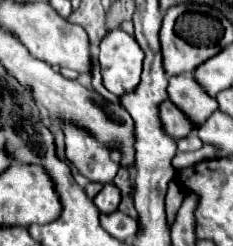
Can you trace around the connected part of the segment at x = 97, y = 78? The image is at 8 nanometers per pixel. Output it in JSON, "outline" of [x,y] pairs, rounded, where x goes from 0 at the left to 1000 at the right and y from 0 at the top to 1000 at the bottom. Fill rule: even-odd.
{"outline":[[[403,236],[403,276],[386,285],[395,293],[395,358],[412,374],[429,374],[429,390],[455,390],[455,407],[489,407],[489,423],[515,423],[515,398],[472,382],[446,350],[438,350],[438,309],[429,309],[429,276],[421,276],[421,236]]]}

